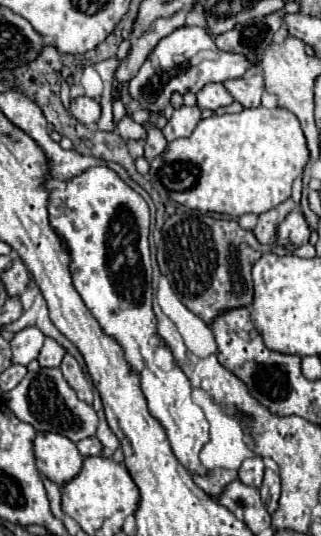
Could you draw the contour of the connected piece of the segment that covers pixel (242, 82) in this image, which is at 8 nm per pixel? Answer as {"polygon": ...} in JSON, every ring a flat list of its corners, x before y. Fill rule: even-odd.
{"polygon":[[262,75,230,79,224,83,224,87,242,107,260,107,260,99,262,99,262,91,264,91]]}

